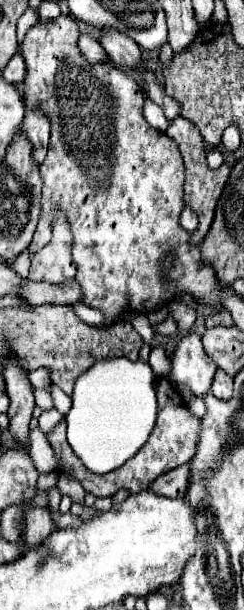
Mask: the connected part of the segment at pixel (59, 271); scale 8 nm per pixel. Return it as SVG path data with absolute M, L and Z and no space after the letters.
M62 219L54 225L52 241L38 253L32 255L32 267L28 281L46 281L46 283L66 283L74 279L76 267L70 257L70 229Z

